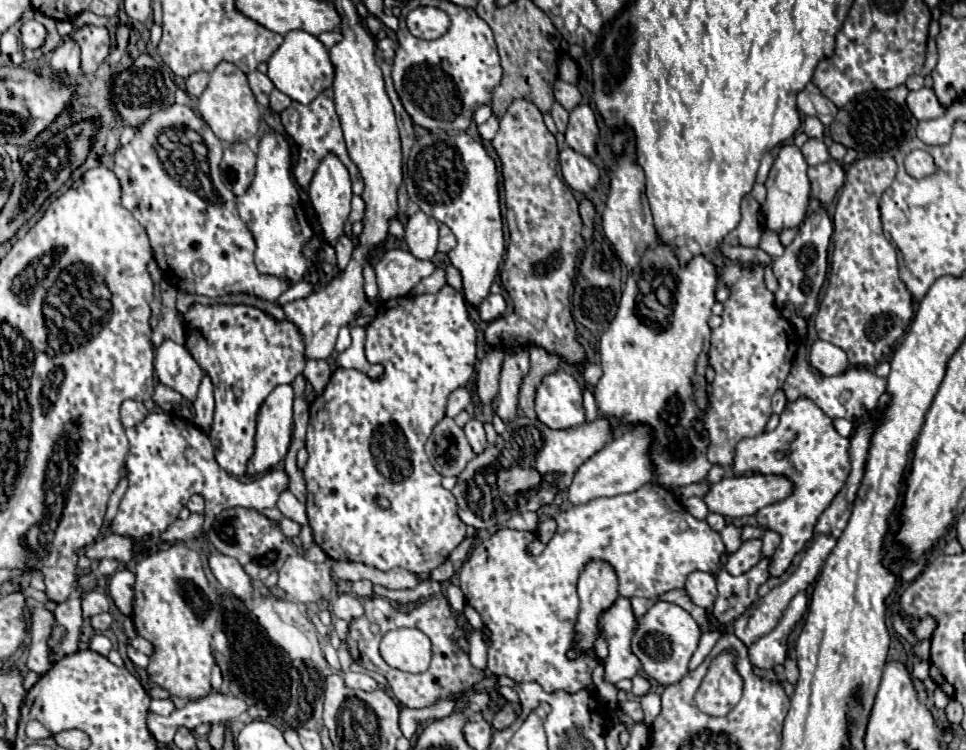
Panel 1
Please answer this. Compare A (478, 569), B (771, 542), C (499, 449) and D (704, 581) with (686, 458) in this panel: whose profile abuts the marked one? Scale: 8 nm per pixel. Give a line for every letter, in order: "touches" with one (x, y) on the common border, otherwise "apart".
A: touches (665, 487)
B: apart
C: touches (608, 417)
D: apart

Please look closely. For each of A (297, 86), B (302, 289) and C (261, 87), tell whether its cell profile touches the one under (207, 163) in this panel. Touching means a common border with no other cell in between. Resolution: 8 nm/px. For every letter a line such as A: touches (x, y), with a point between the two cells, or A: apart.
A: apart
B: touches (283, 293)
C: apart

